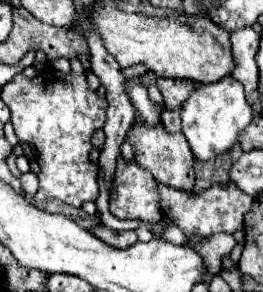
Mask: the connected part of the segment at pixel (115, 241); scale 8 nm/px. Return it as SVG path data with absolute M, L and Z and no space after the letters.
M96 224L92 234L96 234L100 240L104 240L106 244L116 246L116 248L128 248L138 240L134 230L122 230L120 232L120 230L112 230L112 228L104 226L104 224Z

